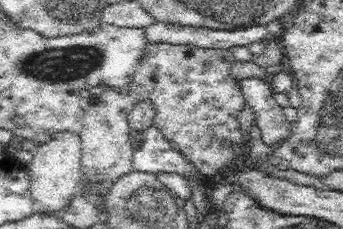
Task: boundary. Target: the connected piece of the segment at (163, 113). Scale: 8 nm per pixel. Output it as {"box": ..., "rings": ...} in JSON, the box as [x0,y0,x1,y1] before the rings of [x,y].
{"box":[79,43,246,195],"rings":[[[146,43],[129,84],[123,81],[116,84],[99,84],[85,89],[81,99],[83,114],[79,130],[83,179],[106,180],[107,184],[100,190],[104,195],[114,181],[133,170],[135,150],[129,142],[130,128],[127,120],[129,113],[142,102],[153,105],[153,126],[161,131],[165,140],[199,169],[202,176],[223,175],[223,170],[229,168],[229,164],[238,158],[239,146],[245,146],[244,138],[237,127],[237,112],[246,103],[246,98],[240,80],[231,74],[236,61],[232,50],[205,49],[193,43]]]}

